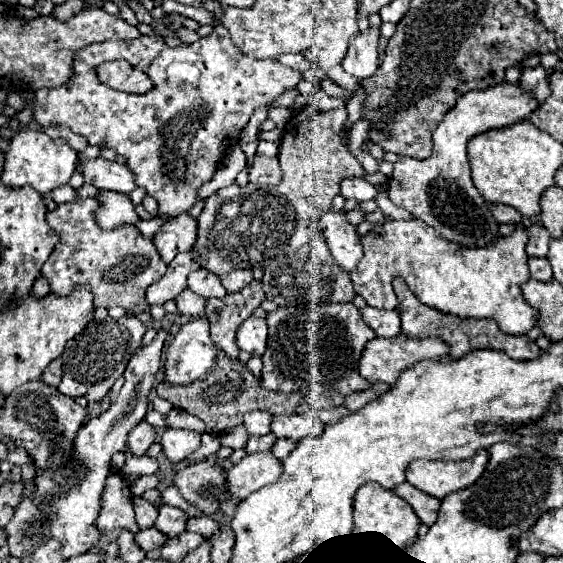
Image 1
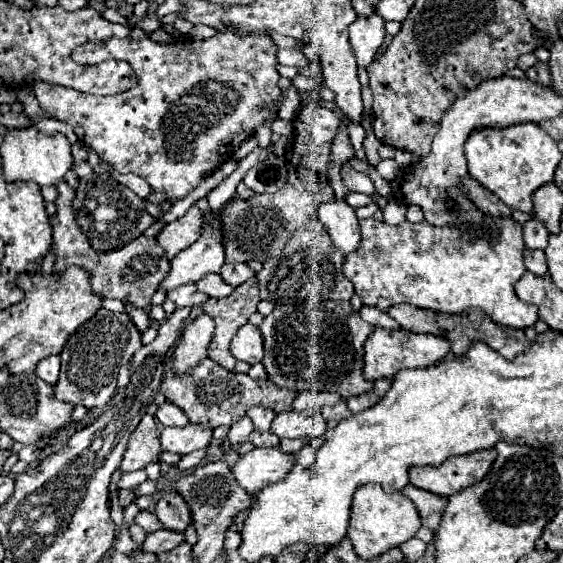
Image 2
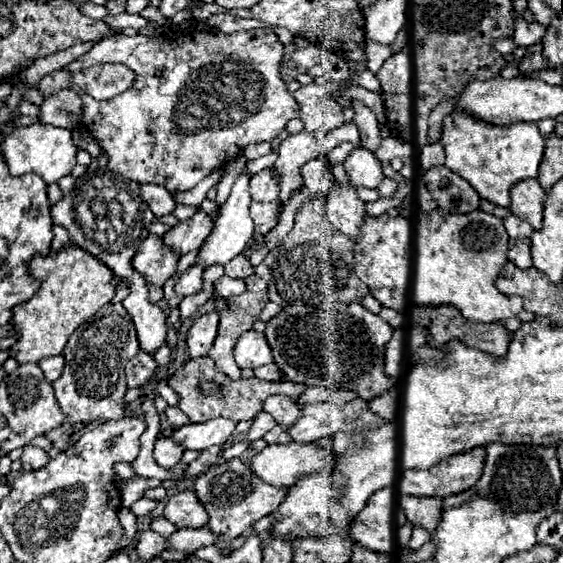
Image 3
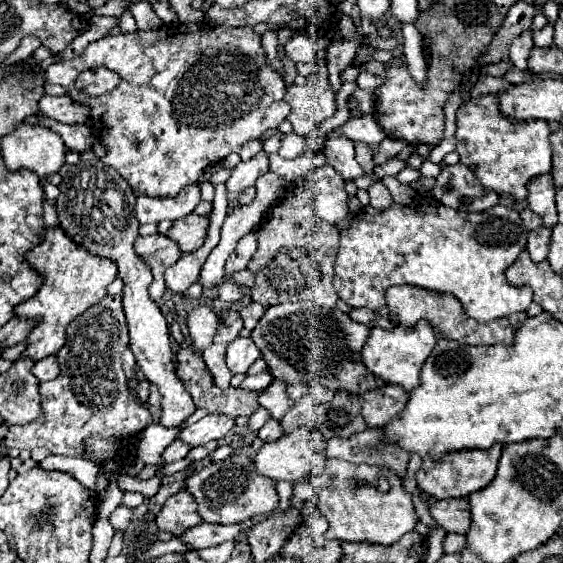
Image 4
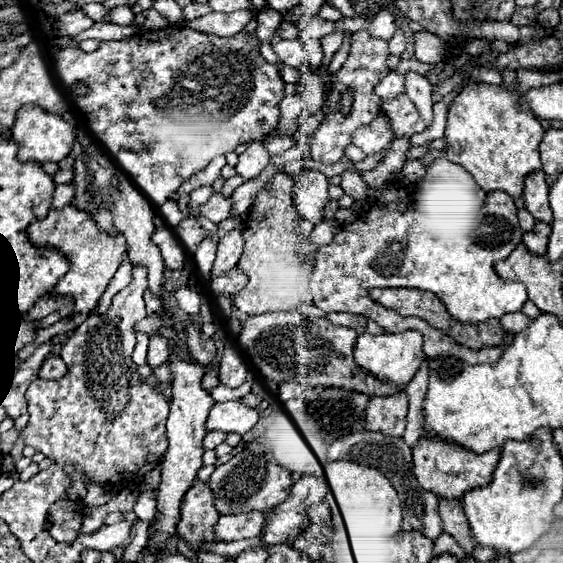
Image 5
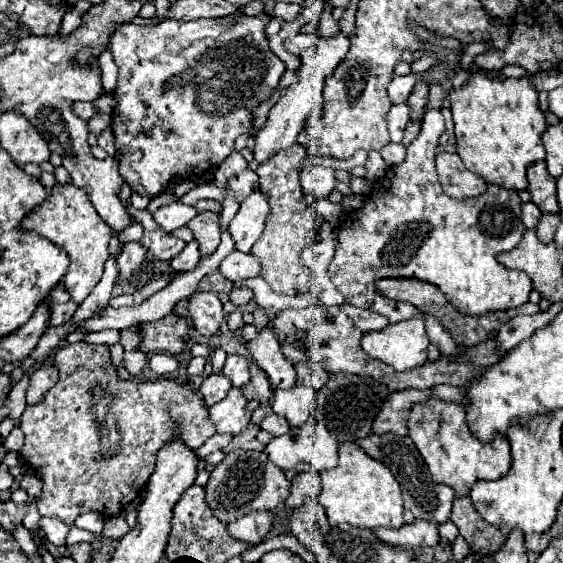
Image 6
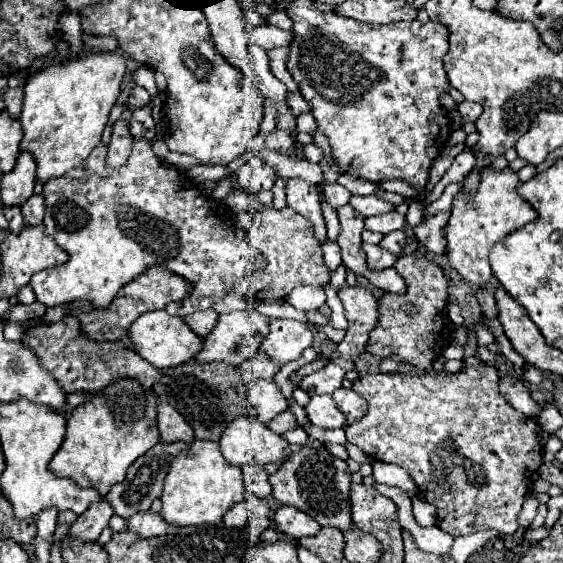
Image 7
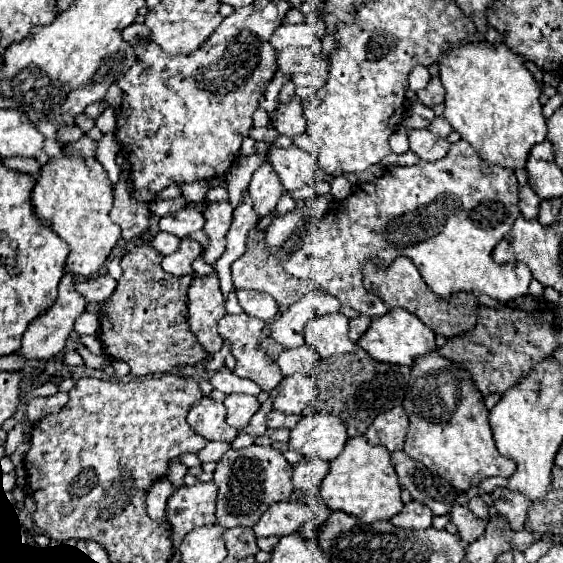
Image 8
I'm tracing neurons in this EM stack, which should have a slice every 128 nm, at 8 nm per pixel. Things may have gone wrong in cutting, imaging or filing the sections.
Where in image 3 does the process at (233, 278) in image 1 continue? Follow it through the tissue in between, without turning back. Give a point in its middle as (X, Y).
(241, 267)

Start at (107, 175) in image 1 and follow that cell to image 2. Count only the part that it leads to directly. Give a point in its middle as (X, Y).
(141, 189)

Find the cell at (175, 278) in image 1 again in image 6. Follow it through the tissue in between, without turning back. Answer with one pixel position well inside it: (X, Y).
(286, 119)

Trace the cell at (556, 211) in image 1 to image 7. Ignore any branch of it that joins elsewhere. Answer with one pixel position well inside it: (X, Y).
(17, 187)

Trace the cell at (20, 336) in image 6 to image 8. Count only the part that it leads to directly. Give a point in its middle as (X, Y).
(46, 338)

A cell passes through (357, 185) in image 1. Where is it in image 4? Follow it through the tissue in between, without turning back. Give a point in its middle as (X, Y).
(339, 151)

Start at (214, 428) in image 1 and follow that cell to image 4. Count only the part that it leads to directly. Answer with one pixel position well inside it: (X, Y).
(235, 403)

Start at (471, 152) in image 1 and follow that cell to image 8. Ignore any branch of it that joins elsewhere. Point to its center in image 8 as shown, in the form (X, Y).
(492, 101)

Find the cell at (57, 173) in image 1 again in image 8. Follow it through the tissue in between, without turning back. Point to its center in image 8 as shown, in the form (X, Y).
(11, 134)

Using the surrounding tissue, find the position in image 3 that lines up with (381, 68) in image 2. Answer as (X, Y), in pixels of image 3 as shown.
(397, 68)

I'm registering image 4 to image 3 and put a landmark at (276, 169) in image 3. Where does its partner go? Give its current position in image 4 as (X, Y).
(268, 169)

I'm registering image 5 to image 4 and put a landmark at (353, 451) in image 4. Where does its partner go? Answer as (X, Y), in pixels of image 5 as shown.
(347, 454)

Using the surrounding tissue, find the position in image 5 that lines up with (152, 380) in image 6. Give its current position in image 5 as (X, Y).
(168, 371)

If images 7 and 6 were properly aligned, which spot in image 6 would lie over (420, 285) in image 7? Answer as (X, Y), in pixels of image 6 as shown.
(142, 285)

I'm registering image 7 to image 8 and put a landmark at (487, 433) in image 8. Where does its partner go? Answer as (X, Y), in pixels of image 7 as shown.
(75, 433)

